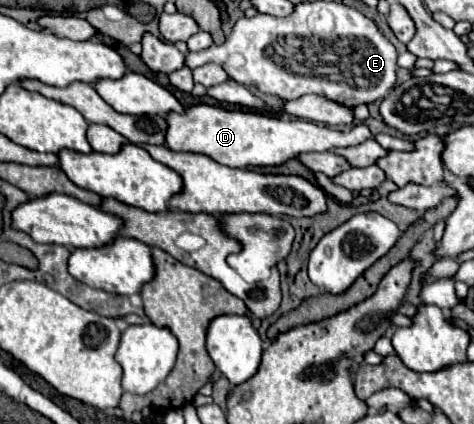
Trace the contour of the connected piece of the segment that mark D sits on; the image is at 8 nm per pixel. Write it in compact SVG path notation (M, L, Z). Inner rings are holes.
M194 104L186 108L184 114L166 114L166 122L166 144L170 150L206 154L212 160L232 168L278 166L288 158L296 158L300 152L326 152L340 146L354 146L372 138L372 132L364 122L354 124L350 132L336 132L310 120L282 120L274 114L224 110L208 104Z

